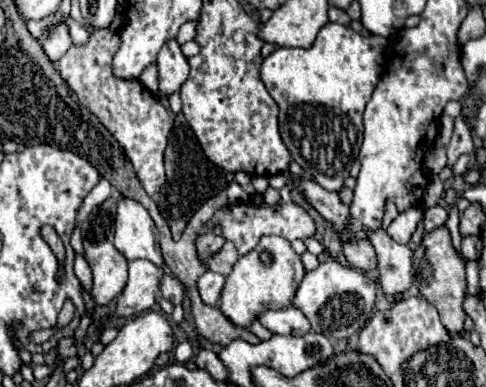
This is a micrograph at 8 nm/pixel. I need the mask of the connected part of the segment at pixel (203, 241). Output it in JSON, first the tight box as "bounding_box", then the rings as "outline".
{"bounding_box":[196,232,224,262],"outline":[[[208,232],[208,236],[198,236],[196,238],[196,254],[198,260],[204,262],[206,258],[212,258],[220,252],[220,248],[224,246],[224,236],[216,236],[216,232]]]}

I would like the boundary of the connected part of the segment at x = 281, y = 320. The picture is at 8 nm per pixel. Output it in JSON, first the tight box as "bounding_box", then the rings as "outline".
{"bounding_box":[258,308,310,336],"outline":[[[296,308],[264,310],[258,316],[258,322],[264,328],[268,328],[272,334],[282,334],[282,336],[302,336],[310,330],[306,316]]]}

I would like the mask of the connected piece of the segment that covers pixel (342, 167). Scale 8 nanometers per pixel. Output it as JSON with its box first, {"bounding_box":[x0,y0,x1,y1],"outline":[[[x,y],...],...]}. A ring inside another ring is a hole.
{"bounding_box":[262,22,386,192],"outline":[[[328,22],[320,28],[310,48],[274,48],[274,52],[268,54],[262,62],[262,82],[280,106],[280,136],[292,158],[314,178],[314,182],[326,190],[340,192],[354,160],[358,158],[364,132],[362,112],[380,80],[386,44],[386,38],[362,36],[356,34],[350,26]]]}

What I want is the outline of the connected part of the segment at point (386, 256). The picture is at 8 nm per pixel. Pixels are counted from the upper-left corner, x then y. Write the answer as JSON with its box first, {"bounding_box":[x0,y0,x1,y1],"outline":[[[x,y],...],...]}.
{"bounding_box":[370,228,414,296],"outline":[[[382,228],[380,232],[370,234],[370,242],[378,254],[378,272],[384,294],[394,296],[398,292],[406,292],[414,278],[412,250],[394,242]]]}

